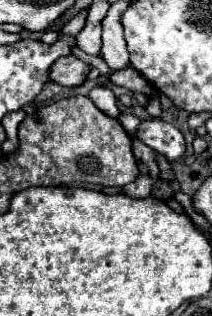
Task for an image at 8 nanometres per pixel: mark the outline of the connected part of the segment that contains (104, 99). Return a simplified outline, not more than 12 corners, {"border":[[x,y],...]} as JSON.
{"border":[[96,86],[88,97],[106,115],[118,117],[116,97],[108,87]]}

